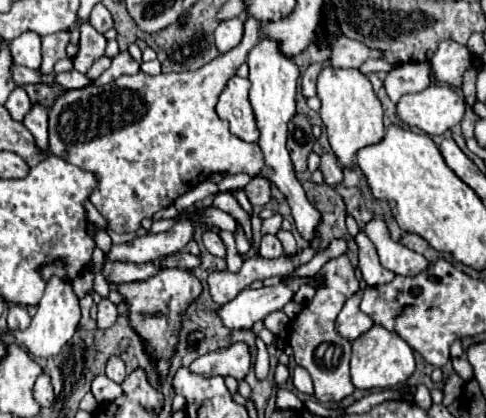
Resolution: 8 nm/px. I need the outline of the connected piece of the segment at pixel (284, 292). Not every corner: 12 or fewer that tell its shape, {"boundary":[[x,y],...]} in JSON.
{"boundary":[[293,278],[259,290],[241,290],[219,306],[223,326],[251,328],[281,310],[301,284],[311,278]]}

